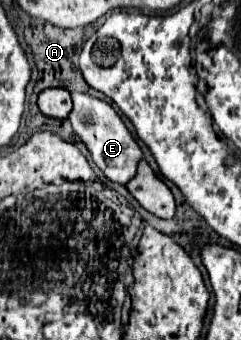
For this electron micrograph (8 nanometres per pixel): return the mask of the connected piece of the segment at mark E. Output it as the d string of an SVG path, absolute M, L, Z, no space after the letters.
M72 94L72 112L68 114L68 120L74 128L74 132L80 136L80 140L86 144L86 148L92 154L94 164L106 174L108 180L126 184L136 174L136 166L142 160L142 150L120 120L120 116L114 112L114 108L90 94Z

